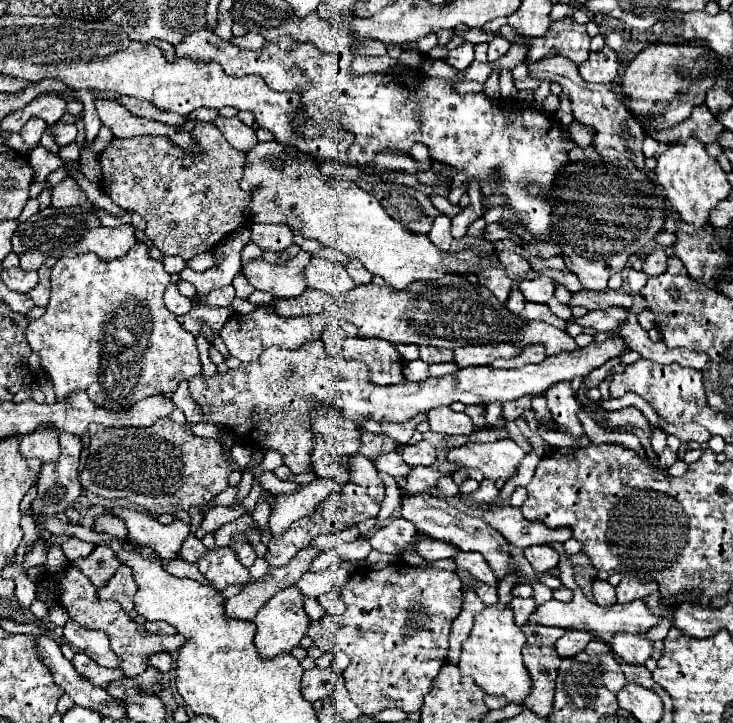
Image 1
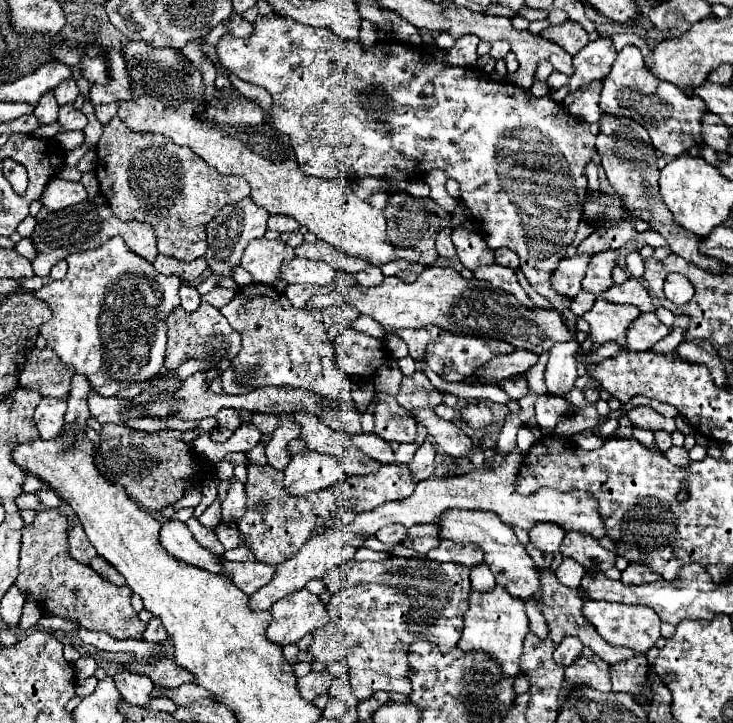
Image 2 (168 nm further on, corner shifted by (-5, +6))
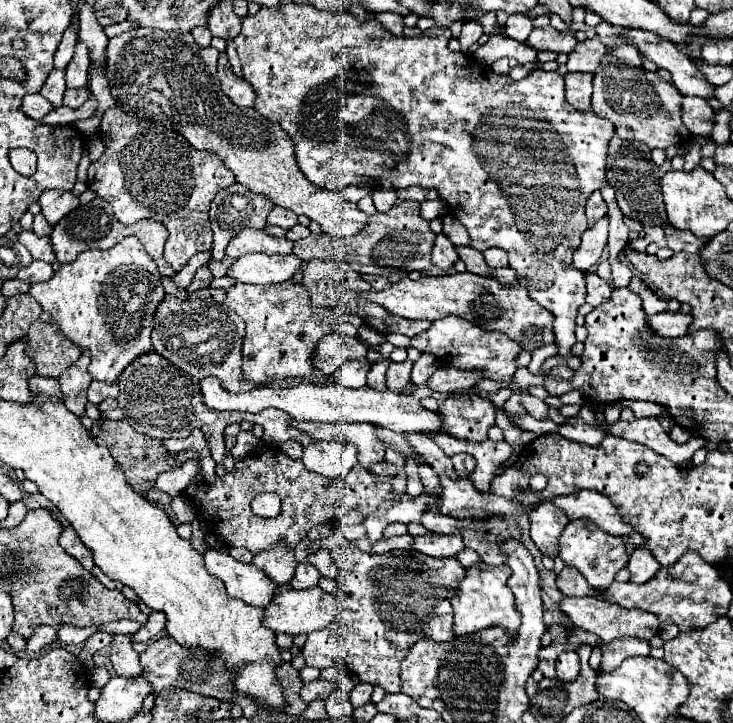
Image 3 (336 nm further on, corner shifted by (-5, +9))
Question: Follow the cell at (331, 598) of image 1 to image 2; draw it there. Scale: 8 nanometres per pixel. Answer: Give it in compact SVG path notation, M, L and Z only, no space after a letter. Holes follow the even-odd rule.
M331 569L331 571L327 571L325 577L323 577L323 581L325 581L325 585L327 585L327 589L329 589L331 595L335 595L337 591L343 589L343 579L341 579L339 569Z

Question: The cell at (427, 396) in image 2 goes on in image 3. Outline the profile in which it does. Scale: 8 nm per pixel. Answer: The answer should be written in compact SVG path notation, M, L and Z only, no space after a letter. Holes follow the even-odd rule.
M407 358L405 362L391 362L387 372L385 372L385 378L387 378L387 388L393 390L393 392L399 392L403 390L403 386L409 384L409 374L411 374L411 368L413 368L413 362Z

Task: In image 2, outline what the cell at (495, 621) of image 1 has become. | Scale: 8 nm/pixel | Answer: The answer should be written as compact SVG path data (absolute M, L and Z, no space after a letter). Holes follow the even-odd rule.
M496 585L491 593L471 591L469 595L469 611L465 613L463 635L457 643L463 653L487 653L491 655L503 671L503 677L519 677L521 667L519 659L523 653L523 639L529 631L529 619L525 615L523 601L511 597L505 588Z

